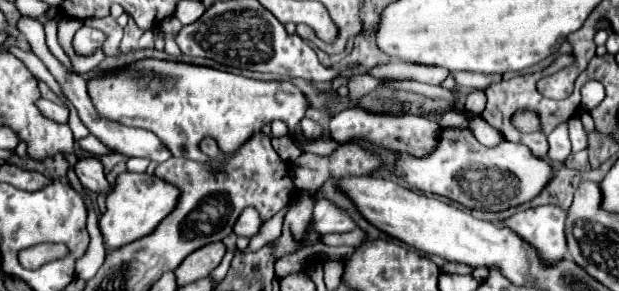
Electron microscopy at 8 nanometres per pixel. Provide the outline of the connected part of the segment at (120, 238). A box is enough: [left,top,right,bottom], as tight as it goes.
[100,173,178,249]

